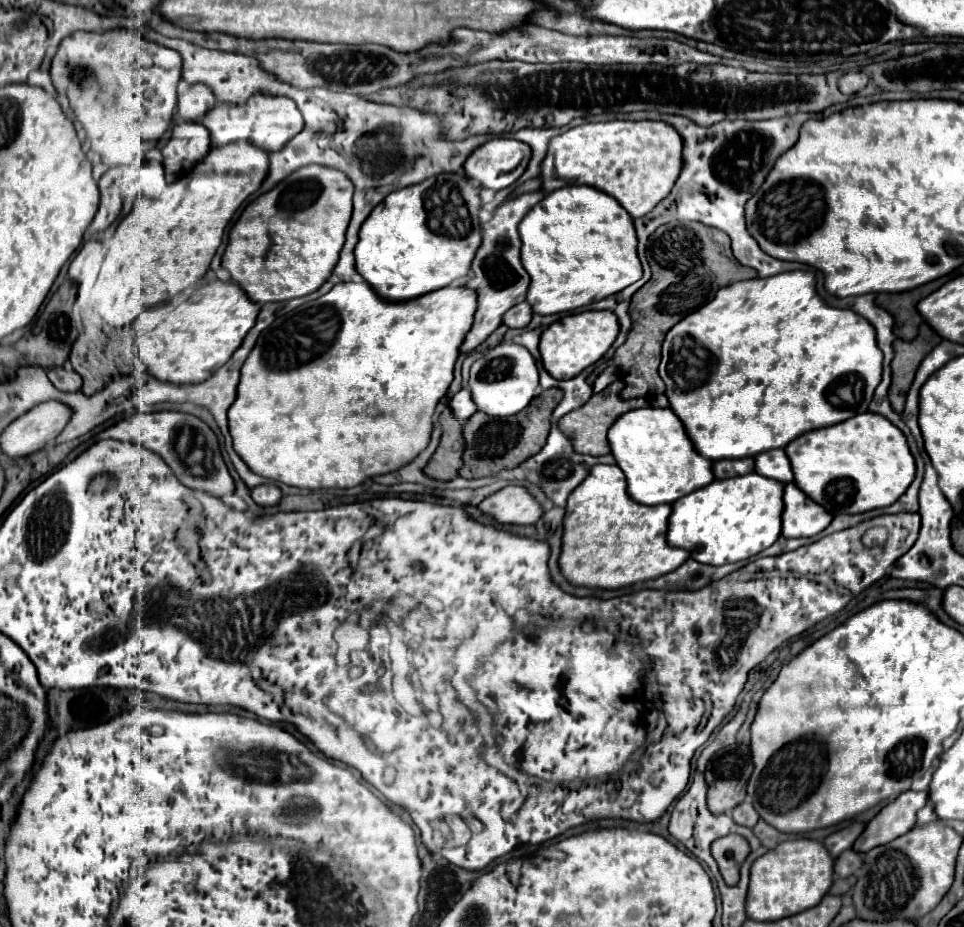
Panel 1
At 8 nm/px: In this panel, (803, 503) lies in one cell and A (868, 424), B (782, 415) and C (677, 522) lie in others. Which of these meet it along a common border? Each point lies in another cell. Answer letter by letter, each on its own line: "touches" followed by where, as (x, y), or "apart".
A: touches (812, 499)
B: apart
C: touches (782, 509)

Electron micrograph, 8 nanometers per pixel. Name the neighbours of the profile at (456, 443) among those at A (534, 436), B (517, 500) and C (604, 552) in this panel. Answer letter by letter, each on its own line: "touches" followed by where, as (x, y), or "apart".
A: touches (462, 451)
B: apart
C: apart

